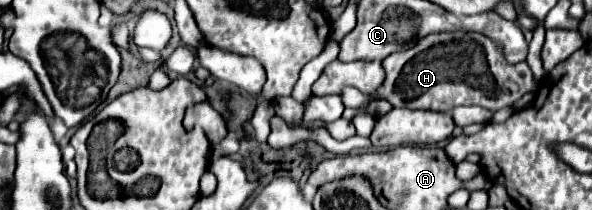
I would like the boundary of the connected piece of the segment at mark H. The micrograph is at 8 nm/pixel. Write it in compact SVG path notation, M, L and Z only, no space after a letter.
M444 32L444 34L430 34L422 38L414 48L388 56L384 62L386 78L382 86L376 90L374 98L388 100L396 108L410 108L410 110L434 110L434 112L450 112L458 104L466 106L482 106L492 112L500 108L510 108L516 100L520 100L528 92L536 92L538 82L526 62L522 64L508 64L502 58L502 52L494 42L482 38L482 34L474 32Z

